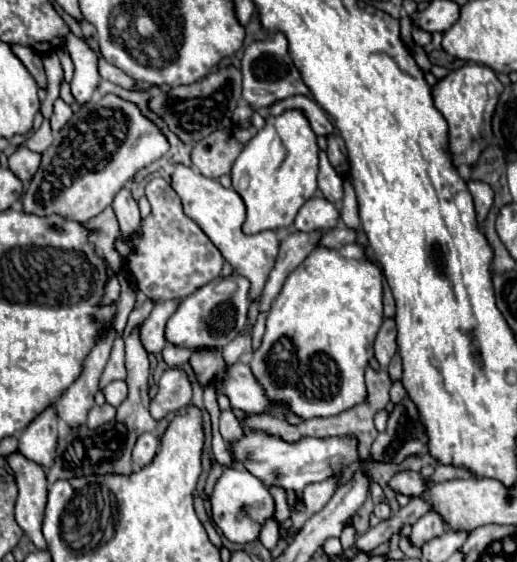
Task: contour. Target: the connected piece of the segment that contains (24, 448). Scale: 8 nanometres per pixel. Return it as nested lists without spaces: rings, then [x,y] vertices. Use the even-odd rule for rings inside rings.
[[[55,406],[43,410],[19,436],[19,452],[29,460],[51,466],[55,444],[57,444],[59,416],[55,416]]]

